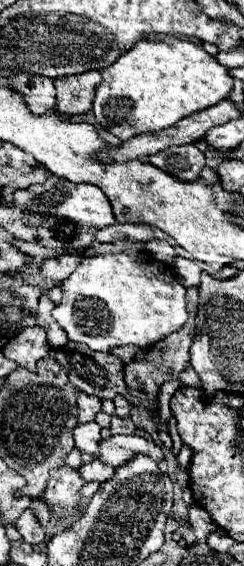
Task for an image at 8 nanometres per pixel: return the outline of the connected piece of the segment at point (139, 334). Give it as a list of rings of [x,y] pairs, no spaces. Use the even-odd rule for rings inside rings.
[[[106,253],[99,256],[84,256],[78,268],[62,282],[62,300],[52,310],[52,318],[66,330],[72,342],[86,344],[90,350],[108,352],[116,346],[132,344],[136,348],[146,348],[162,338],[178,332],[186,320],[186,286],[180,284],[174,270],[154,260],[150,254]]]

